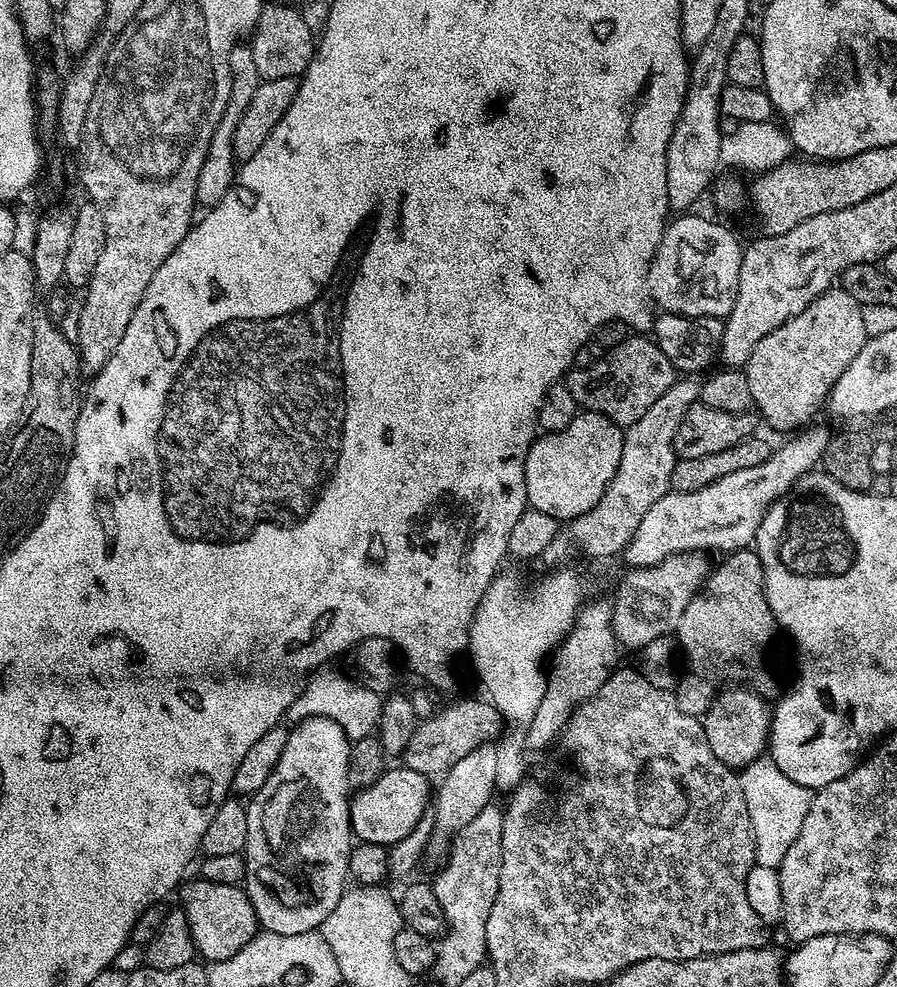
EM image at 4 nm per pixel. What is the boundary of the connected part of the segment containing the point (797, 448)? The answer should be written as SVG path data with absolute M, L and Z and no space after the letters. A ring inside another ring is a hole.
M812 427L797 431L788 438L793 440L786 441L777 452L775 449L768 460L758 466L726 474L726 478L718 478L718 482L697 492L670 490L658 498L647 512L648 520L642 518L644 528L638 526L634 534L633 540L640 540L640 544L626 549L629 565L655 566L667 556L678 555L676 548L684 552L684 544L736 544L736 540L740 540L742 550L747 549L755 541L756 531L768 509L823 461L830 432Z

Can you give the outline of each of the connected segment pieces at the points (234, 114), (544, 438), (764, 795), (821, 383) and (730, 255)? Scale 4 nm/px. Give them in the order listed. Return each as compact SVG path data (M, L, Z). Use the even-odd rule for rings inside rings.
M251 47L236 48L226 56L226 68L232 71L232 77L227 81L230 86L228 101L224 103L224 117L219 120L218 126L211 129L210 139L206 147L208 153L202 162L202 170L198 170L198 186L196 187L196 202L201 209L207 210L214 207L230 190L232 181L236 179L238 171L238 157L236 155L236 146L232 139L236 134L238 122L246 114L246 106L258 94L258 86L262 83L258 70L254 66ZM212 138L212 141L210 141Z
M581 411L566 430L537 435L528 447L526 494L531 508L567 522L589 512L602 498L622 458L625 429L597 412Z
M770 758L755 760L739 777L756 838L756 864L779 869L786 850L790 850L794 838L798 838L798 830L802 830L802 818L806 818L806 810L812 805L813 789L798 786L798 782L786 778Z
M842 290L822 293L802 314L766 334L762 342L752 347L746 365L750 394L759 419L780 432L803 429L824 400L826 404L832 387L846 374L846 366L858 358L869 338L866 326L862 326L861 304Z
M677 215L676 221L665 227L664 237L656 247L652 265L648 267L648 294L653 305L664 312L673 312L679 316L719 316L726 318L732 313L738 290L738 274L742 244L728 228L707 220L704 216Z

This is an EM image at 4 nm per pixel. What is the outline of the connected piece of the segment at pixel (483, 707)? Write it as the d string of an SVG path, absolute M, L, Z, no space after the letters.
M462 700L449 708L441 707L429 720L417 723L416 733L408 743L407 767L418 770L423 776L436 778L450 771L454 762L466 758L466 754L476 748L491 745L501 735L502 717L492 703L480 700Z

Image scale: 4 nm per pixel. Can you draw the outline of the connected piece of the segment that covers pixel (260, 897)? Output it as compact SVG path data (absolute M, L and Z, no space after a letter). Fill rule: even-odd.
M309 716L289 731L278 766L266 778L266 786L247 801L248 837L242 853L246 873L242 887L256 911L257 925L274 934L306 934L326 922L330 910L338 906L348 876L348 856L354 847L350 819L348 763L352 749L348 735L325 716Z

